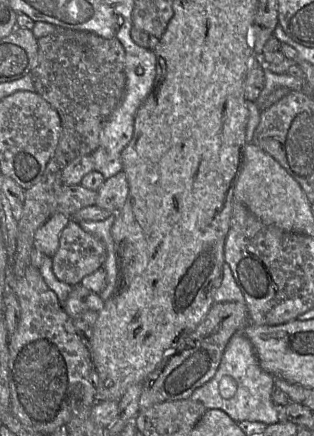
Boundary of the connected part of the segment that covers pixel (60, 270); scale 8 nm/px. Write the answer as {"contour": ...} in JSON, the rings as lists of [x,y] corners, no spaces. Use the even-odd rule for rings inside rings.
{"contour":[[[70,219],[60,235],[59,247],[52,257],[55,276],[71,286],[102,267],[107,257],[105,244]]]}

